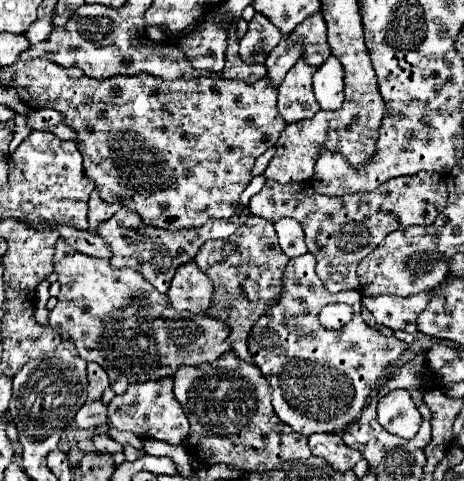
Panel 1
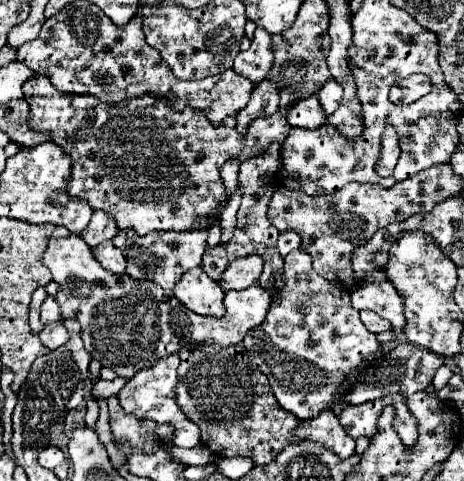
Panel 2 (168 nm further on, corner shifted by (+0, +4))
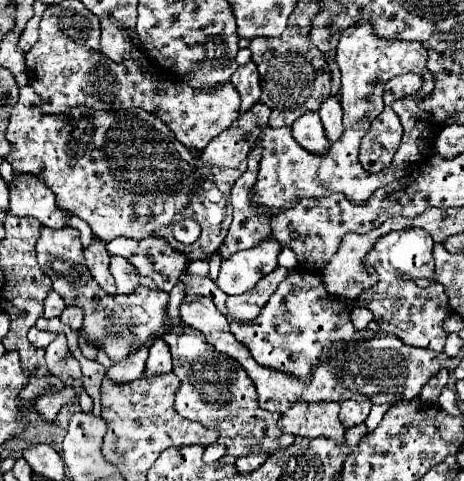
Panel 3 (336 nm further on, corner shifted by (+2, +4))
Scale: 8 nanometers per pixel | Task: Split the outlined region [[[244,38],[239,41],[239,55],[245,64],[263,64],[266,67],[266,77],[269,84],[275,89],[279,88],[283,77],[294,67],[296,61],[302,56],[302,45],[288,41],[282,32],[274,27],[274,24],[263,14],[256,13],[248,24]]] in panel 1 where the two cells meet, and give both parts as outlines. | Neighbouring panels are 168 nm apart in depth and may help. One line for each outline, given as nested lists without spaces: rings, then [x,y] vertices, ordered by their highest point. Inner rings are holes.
[[[260,13],[255,14],[245,34],[239,41],[239,55],[245,64],[264,64],[283,37],[270,19]]]
[[[282,37],[281,43],[270,51],[263,66],[266,67],[266,77],[269,84],[275,89],[279,88],[283,77],[294,67],[296,61],[302,56],[302,45],[288,41],[287,37]]]

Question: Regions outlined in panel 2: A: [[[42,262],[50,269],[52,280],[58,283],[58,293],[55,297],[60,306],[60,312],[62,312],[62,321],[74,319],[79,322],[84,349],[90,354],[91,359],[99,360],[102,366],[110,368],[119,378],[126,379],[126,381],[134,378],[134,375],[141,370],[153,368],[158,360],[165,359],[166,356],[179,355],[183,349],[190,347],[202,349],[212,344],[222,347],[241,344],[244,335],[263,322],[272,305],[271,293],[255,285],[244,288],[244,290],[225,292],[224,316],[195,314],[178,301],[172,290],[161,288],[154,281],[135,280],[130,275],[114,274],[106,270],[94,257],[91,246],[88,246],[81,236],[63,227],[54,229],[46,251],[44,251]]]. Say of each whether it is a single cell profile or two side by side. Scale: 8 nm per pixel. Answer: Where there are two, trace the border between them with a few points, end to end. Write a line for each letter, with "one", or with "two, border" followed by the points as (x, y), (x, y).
A: one

